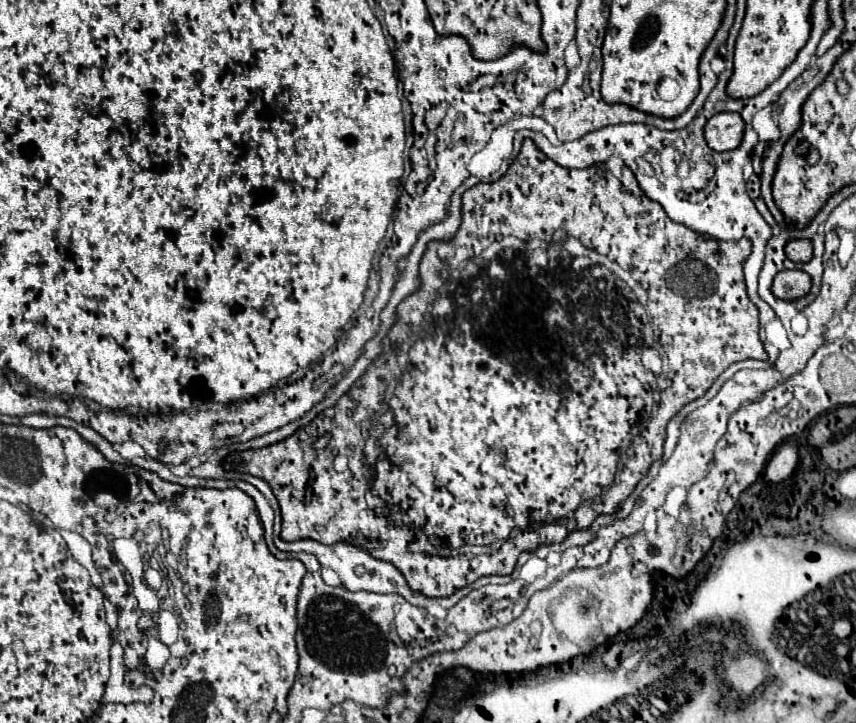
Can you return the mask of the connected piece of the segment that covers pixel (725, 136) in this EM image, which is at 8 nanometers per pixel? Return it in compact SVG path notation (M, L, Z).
M737 112L715 114L705 124L705 140L709 148L715 152L735 150L741 144L743 132L745 132L745 124Z

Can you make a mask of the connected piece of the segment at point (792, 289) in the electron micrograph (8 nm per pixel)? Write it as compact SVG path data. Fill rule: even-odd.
M783 270L773 280L773 294L783 300L795 300L809 292L811 278L801 270Z

